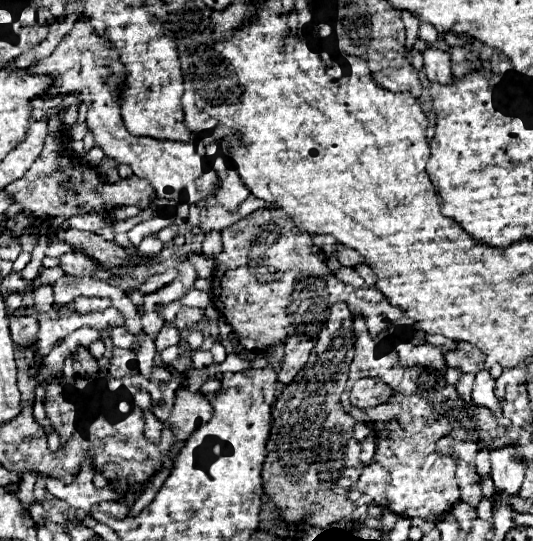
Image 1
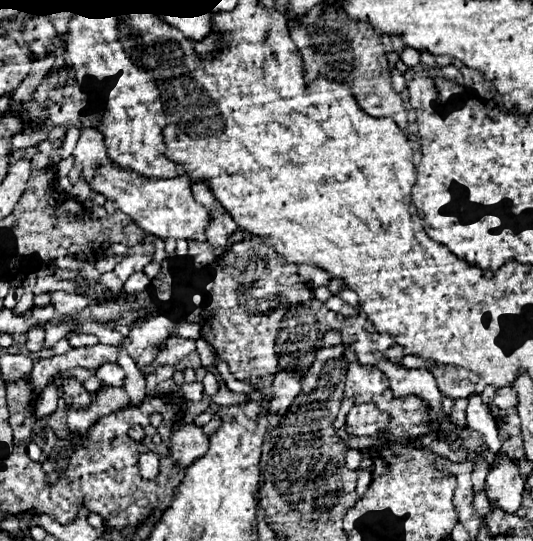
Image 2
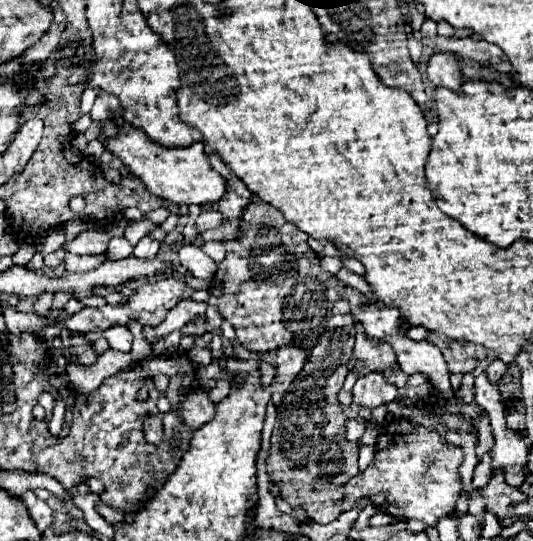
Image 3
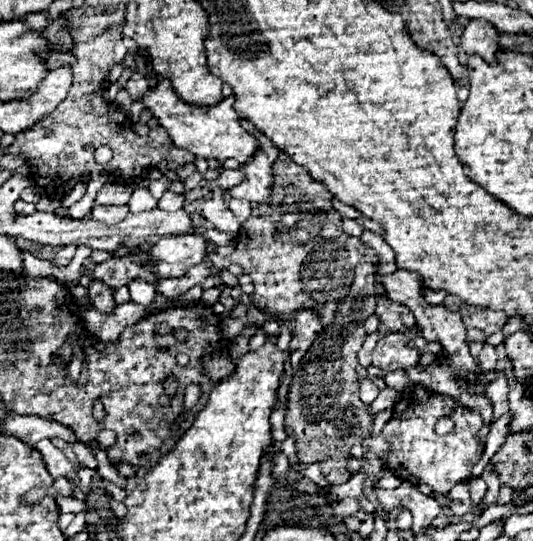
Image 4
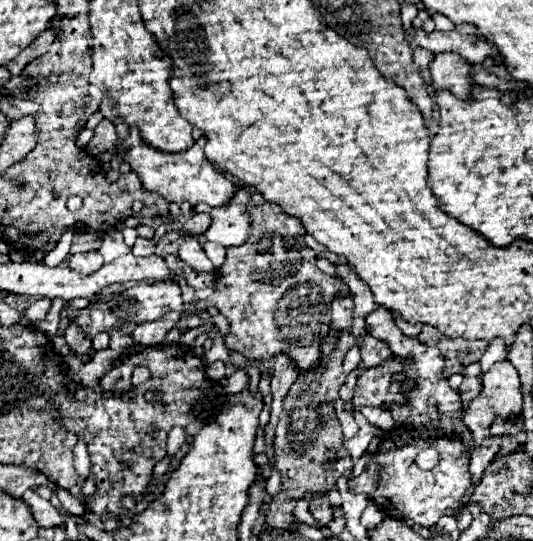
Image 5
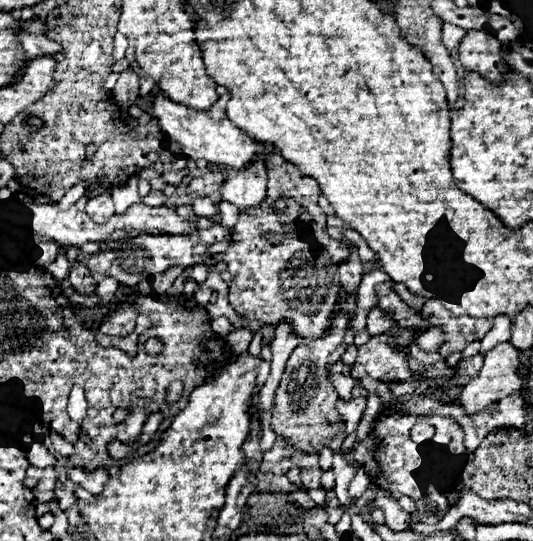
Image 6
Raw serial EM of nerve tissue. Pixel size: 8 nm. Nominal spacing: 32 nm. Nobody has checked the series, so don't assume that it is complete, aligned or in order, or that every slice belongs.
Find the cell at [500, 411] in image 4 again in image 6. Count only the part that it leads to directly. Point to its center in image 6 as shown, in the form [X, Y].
[499, 378]

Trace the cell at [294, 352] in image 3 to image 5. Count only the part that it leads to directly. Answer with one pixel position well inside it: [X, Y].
[285, 373]

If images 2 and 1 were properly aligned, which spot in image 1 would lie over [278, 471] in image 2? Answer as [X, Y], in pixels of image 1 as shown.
[282, 440]

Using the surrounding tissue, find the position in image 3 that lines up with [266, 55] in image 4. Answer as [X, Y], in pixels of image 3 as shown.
[234, 97]

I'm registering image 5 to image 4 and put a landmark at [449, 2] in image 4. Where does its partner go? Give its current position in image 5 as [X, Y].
[415, 36]

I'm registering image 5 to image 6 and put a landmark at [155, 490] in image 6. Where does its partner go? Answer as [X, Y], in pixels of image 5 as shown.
[166, 538]

